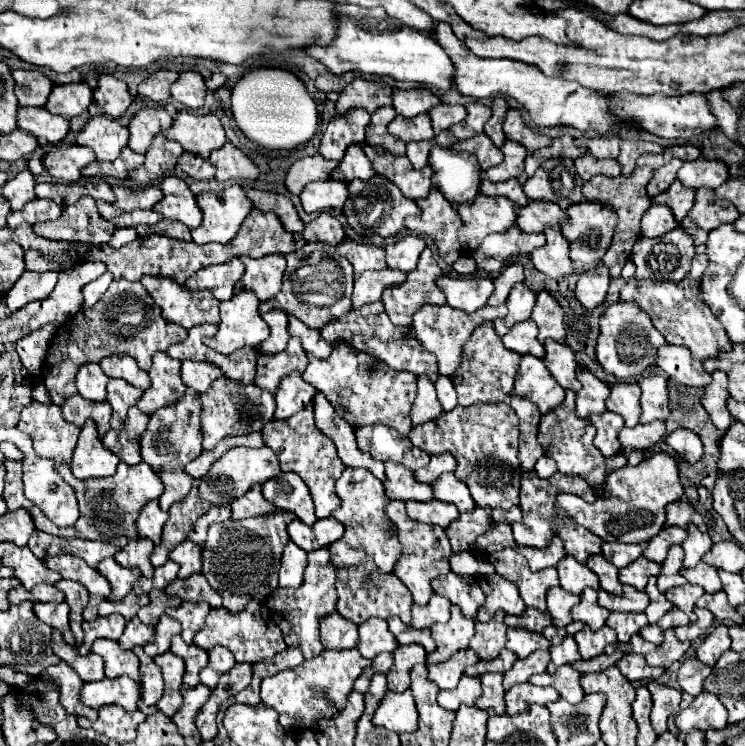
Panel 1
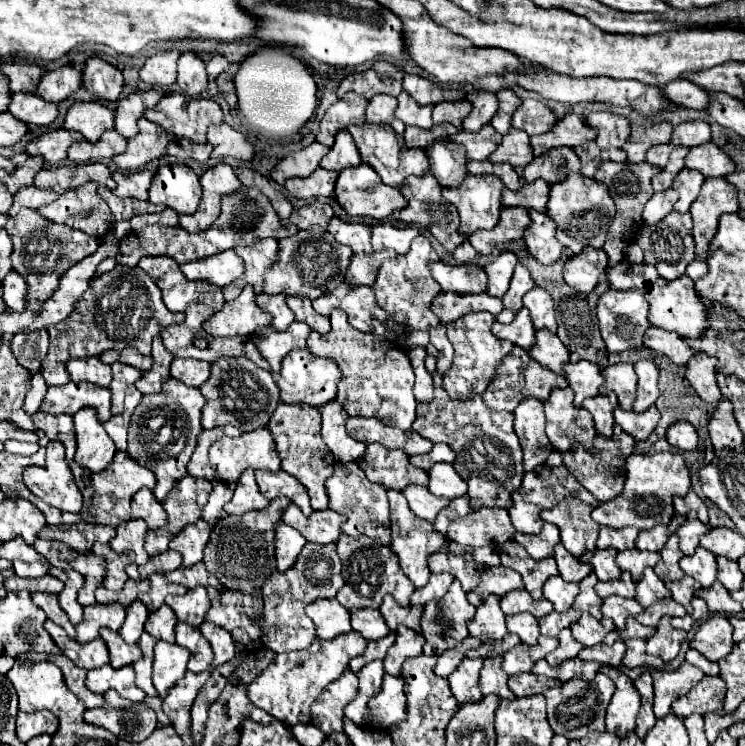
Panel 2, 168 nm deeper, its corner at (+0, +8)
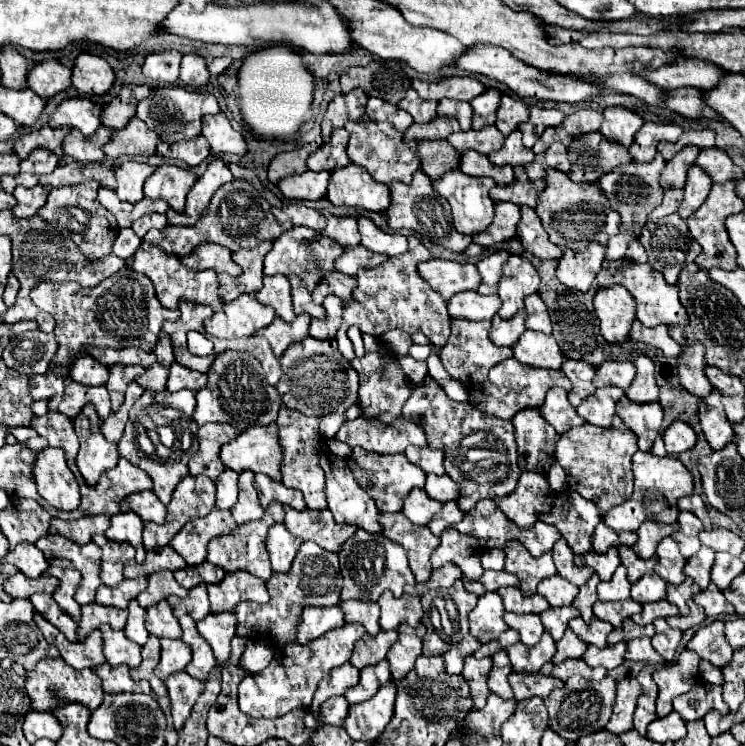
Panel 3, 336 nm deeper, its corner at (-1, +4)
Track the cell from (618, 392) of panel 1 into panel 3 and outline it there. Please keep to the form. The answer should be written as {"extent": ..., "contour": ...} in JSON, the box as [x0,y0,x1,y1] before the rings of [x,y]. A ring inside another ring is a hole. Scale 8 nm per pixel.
{"extent":[593,360,635,390],"contour":[[[607,360],[597,368],[593,384],[597,388],[619,386],[619,388],[627,390],[633,378],[635,378],[635,364],[633,362],[629,362],[629,360]]]}

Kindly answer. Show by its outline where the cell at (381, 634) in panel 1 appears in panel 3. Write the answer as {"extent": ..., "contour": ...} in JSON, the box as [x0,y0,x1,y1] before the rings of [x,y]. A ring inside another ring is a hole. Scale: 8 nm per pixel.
{"extent":[339,600,379,636],"contour":[[[347,600],[341,602],[339,608],[345,612],[345,622],[359,622],[365,626],[365,630],[375,636],[379,626],[379,604],[377,602],[363,602],[363,600]]]}

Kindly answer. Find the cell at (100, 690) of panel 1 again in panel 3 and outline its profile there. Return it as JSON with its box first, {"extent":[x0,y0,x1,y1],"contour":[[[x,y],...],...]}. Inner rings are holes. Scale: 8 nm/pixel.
{"extent":[95,662,151,694],"contour":[[[105,662],[99,668],[95,668],[95,674],[103,682],[103,692],[109,692],[109,694],[117,694],[117,692],[143,692],[143,694],[151,694],[151,688],[149,688],[147,680],[135,682],[129,676],[129,666],[127,664],[121,664],[119,668],[111,668]]]}

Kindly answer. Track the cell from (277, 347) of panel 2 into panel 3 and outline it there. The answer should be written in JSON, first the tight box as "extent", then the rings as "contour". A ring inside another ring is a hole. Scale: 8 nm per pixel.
{"extent":[259,314,311,358],"contour":[[[299,314],[293,322],[275,318],[269,328],[263,328],[263,332],[259,332],[259,336],[269,340],[275,356],[279,358],[287,346],[291,346],[293,342],[299,342],[307,336],[309,322],[311,322],[311,316],[307,316],[307,314]]]}

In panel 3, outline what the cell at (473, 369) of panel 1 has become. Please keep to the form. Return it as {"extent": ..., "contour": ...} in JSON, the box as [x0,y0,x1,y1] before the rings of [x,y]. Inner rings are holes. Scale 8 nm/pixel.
{"extent":[439,320,513,388],"contour":[[[451,320],[451,336],[449,336],[447,344],[439,352],[445,370],[453,378],[461,380],[467,388],[481,384],[487,378],[487,372],[497,362],[513,356],[511,348],[499,348],[499,346],[495,346],[489,340],[489,328],[491,328],[491,322],[487,322],[487,320],[481,320],[481,322],[473,322],[473,320]]]}

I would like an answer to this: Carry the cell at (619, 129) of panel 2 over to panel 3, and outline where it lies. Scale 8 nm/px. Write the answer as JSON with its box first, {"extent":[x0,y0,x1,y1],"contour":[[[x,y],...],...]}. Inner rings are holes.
{"extent":[599,106,643,148],"contour":[[[623,106],[605,108],[603,116],[605,116],[605,120],[603,120],[599,132],[603,136],[607,136],[607,140],[615,140],[615,142],[619,142],[619,144],[629,148],[633,138],[635,138],[635,134],[643,126],[643,118],[637,112],[627,110]]]}

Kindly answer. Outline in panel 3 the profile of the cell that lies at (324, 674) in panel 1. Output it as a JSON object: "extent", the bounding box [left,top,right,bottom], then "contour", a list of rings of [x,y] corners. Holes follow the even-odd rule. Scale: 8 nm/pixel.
{"extent":[239,624,365,718],"contour":[[[345,624],[343,628],[335,628],[335,630],[327,632],[325,636],[311,640],[303,646],[301,644],[287,644],[285,648],[275,650],[275,656],[265,670],[261,670],[259,674],[253,674],[253,676],[245,676],[241,680],[241,684],[239,684],[239,708],[241,708],[241,712],[245,712],[247,716],[253,716],[253,718],[279,718],[293,708],[299,708],[299,706],[309,708],[319,680],[323,676],[327,676],[335,666],[341,666],[349,660],[353,644],[359,640],[359,636],[363,636],[363,632],[365,632],[365,628],[361,624]]]}

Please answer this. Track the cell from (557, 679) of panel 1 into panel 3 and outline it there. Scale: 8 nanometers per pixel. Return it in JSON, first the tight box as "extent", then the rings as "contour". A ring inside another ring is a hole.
{"extent":[541,660,607,680],"contour":[[[565,660],[561,664],[553,664],[553,662],[547,662],[543,668],[541,668],[543,674],[547,676],[555,676],[555,678],[561,678],[561,680],[567,680],[569,676],[573,674],[581,674],[589,680],[601,680],[607,676],[607,670],[605,668],[591,668],[587,664],[583,664],[583,660]]]}

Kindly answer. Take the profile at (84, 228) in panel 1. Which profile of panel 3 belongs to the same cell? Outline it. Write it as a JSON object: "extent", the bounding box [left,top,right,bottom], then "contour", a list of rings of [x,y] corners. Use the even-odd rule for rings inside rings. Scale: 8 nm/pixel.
{"extent":[39,180,119,262],"contour":[[[89,180],[83,184],[75,184],[75,186],[63,186],[63,188],[53,188],[49,192],[49,198],[45,202],[43,208],[39,208],[39,216],[43,220],[47,220],[49,224],[53,224],[59,232],[63,232],[65,236],[69,236],[85,254],[87,262],[97,262],[103,256],[111,254],[113,242],[119,234],[119,226],[115,216],[111,216],[111,212],[107,212],[99,202],[97,202],[97,188],[99,182]]]}

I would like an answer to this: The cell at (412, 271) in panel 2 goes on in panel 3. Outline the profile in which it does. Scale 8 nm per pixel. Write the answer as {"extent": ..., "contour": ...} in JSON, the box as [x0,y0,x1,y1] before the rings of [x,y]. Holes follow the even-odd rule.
{"extent":[337,236,451,360],"contour":[[[409,236],[409,250],[401,256],[389,258],[375,268],[361,268],[357,272],[357,286],[353,290],[353,300],[343,304],[343,324],[337,332],[338,350],[347,360],[356,357],[353,344],[349,341],[347,330],[349,326],[357,325],[361,332],[379,338],[383,332],[401,328],[409,334],[423,332],[433,346],[443,348],[449,338],[451,316],[439,294],[429,288],[429,284],[417,274],[417,264],[423,260],[431,260],[431,252],[415,238]]]}

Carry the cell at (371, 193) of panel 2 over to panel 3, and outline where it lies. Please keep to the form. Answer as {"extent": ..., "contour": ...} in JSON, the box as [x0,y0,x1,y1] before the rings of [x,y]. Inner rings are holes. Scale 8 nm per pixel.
{"extent":[327,164,391,212],"contour":[[[357,164],[333,168],[327,186],[327,200],[335,206],[357,206],[371,212],[385,212],[387,204],[391,204],[389,188],[375,182],[369,172]]]}

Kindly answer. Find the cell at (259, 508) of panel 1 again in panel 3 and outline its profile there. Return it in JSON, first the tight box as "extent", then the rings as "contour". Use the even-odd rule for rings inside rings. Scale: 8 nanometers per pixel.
{"extent":[231,470,263,524],"contour":[[[245,470],[239,474],[239,500],[237,504],[231,508],[233,518],[237,524],[245,524],[251,520],[259,520],[263,516],[263,508],[259,504],[257,492],[253,488],[253,472]]]}

